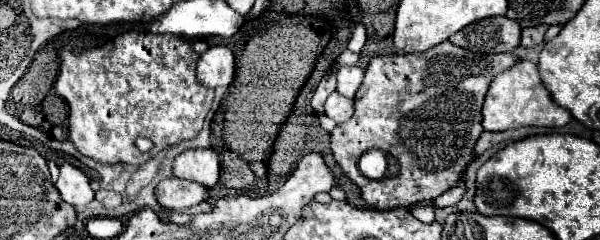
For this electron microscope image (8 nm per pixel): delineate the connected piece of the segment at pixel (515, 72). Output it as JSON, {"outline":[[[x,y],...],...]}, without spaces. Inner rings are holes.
{"outline":[[[518,60],[512,68],[498,74],[486,92],[486,100],[482,104],[482,128],[488,132],[504,132],[522,126],[548,126],[560,128],[572,120],[570,112],[562,110],[550,100],[550,92],[546,92],[544,84],[540,82],[538,68],[534,62]]]}

